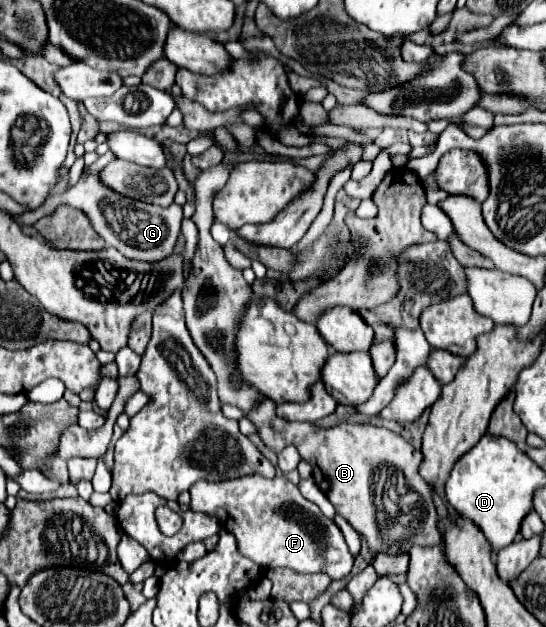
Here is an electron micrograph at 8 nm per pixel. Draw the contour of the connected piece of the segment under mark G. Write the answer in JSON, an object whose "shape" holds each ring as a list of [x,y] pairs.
{"shape":[[[82,172],[78,184],[74,184],[70,190],[66,190],[58,200],[64,204],[84,210],[84,214],[90,218],[94,230],[106,240],[106,246],[114,246],[124,256],[144,262],[156,262],[174,252],[176,240],[180,236],[180,222],[182,222],[182,206],[170,204],[168,208],[140,202],[140,200],[128,200],[126,196],[120,196],[112,192],[106,184],[100,184],[100,174]]]}

